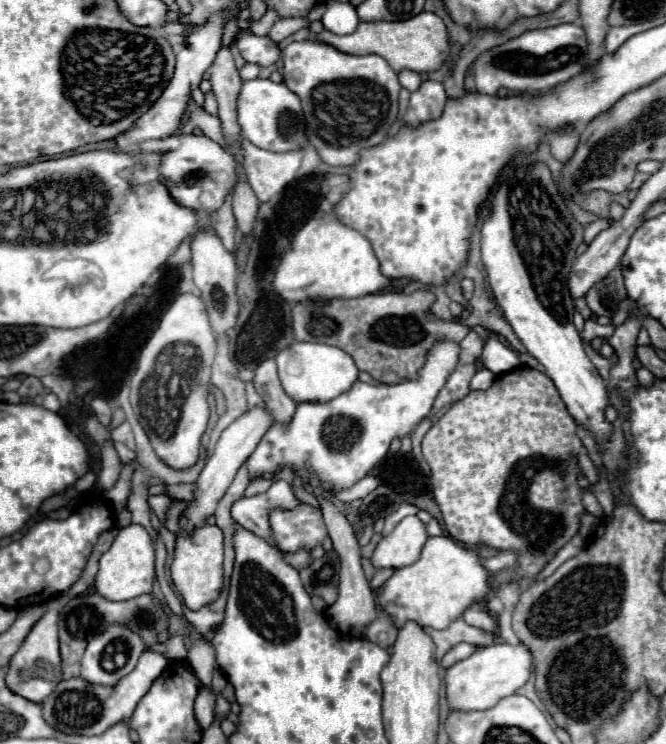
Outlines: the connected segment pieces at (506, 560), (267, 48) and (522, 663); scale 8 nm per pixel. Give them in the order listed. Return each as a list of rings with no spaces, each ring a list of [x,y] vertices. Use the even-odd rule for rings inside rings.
[[[500,552],[498,556],[486,560],[486,566],[492,574],[502,570],[502,568],[512,568],[514,564],[516,564],[516,552]]]
[[[240,30],[234,46],[238,46],[238,52],[246,62],[258,64],[258,66],[272,66],[280,58],[280,48],[276,42],[272,42],[270,36],[256,36],[250,30]]]
[[[492,644],[470,658],[456,662],[446,672],[446,694],[450,710],[486,710],[492,708],[500,698],[514,694],[522,688],[532,674],[532,652],[526,644]]]

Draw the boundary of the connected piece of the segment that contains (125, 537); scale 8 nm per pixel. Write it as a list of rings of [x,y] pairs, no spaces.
[[[128,524],[118,528],[118,534],[108,552],[100,558],[100,570],[96,574],[94,588],[108,600],[130,600],[152,592],[154,582],[154,544],[150,534],[140,524]]]

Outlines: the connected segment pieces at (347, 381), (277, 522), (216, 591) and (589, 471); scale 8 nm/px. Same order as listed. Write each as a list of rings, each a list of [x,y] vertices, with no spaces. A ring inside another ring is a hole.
[[[296,342],[278,354],[278,376],[286,394],[296,402],[328,402],[352,388],[358,380],[360,370],[356,368],[352,356],[344,350],[316,344],[316,342]]]
[[[300,504],[294,510],[272,512],[270,524],[276,542],[284,552],[296,552],[300,548],[312,550],[328,536],[322,514],[308,504]]]
[[[200,526],[192,536],[180,536],[176,540],[176,552],[172,562],[172,580],[176,590],[180,592],[186,608],[200,610],[220,596],[222,590],[222,574],[224,574],[224,536],[218,526]]]
[[[587,454],[580,456],[580,466],[591,484],[596,484],[599,480],[599,475],[593,462]]]

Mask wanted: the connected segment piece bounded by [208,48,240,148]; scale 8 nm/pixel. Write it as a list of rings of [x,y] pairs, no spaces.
[[[222,48],[218,52],[214,64],[208,68],[208,78],[218,100],[218,116],[222,120],[224,134],[234,142],[236,148],[238,146],[236,138],[240,138],[240,126],[236,122],[236,100],[240,94],[240,76],[238,76],[238,68],[234,66],[230,48]]]

